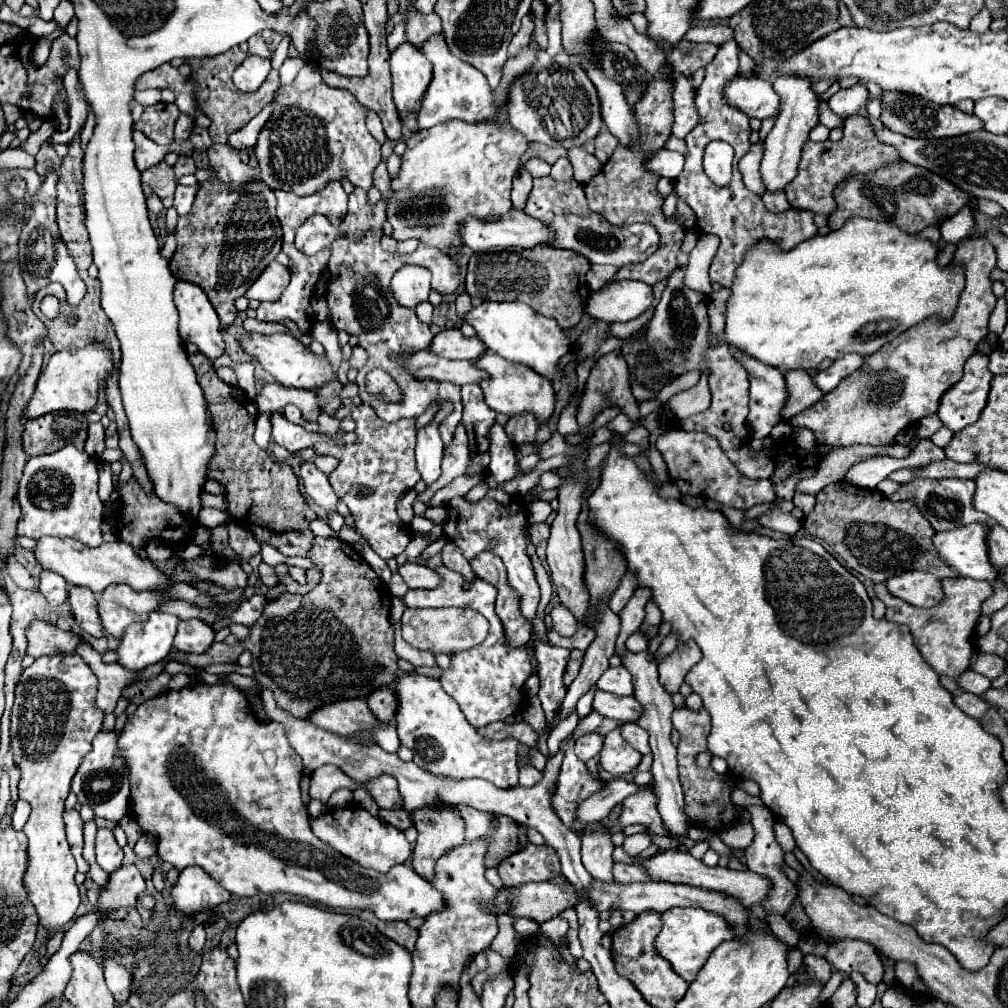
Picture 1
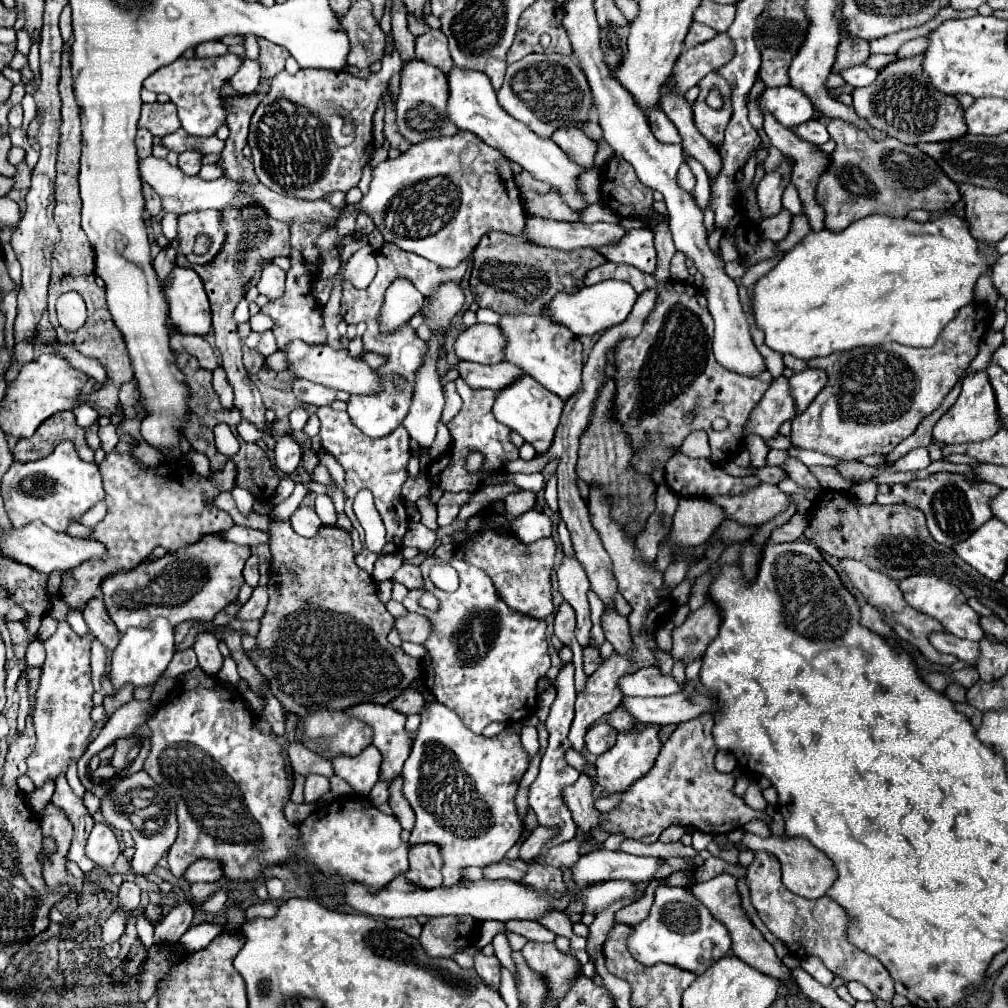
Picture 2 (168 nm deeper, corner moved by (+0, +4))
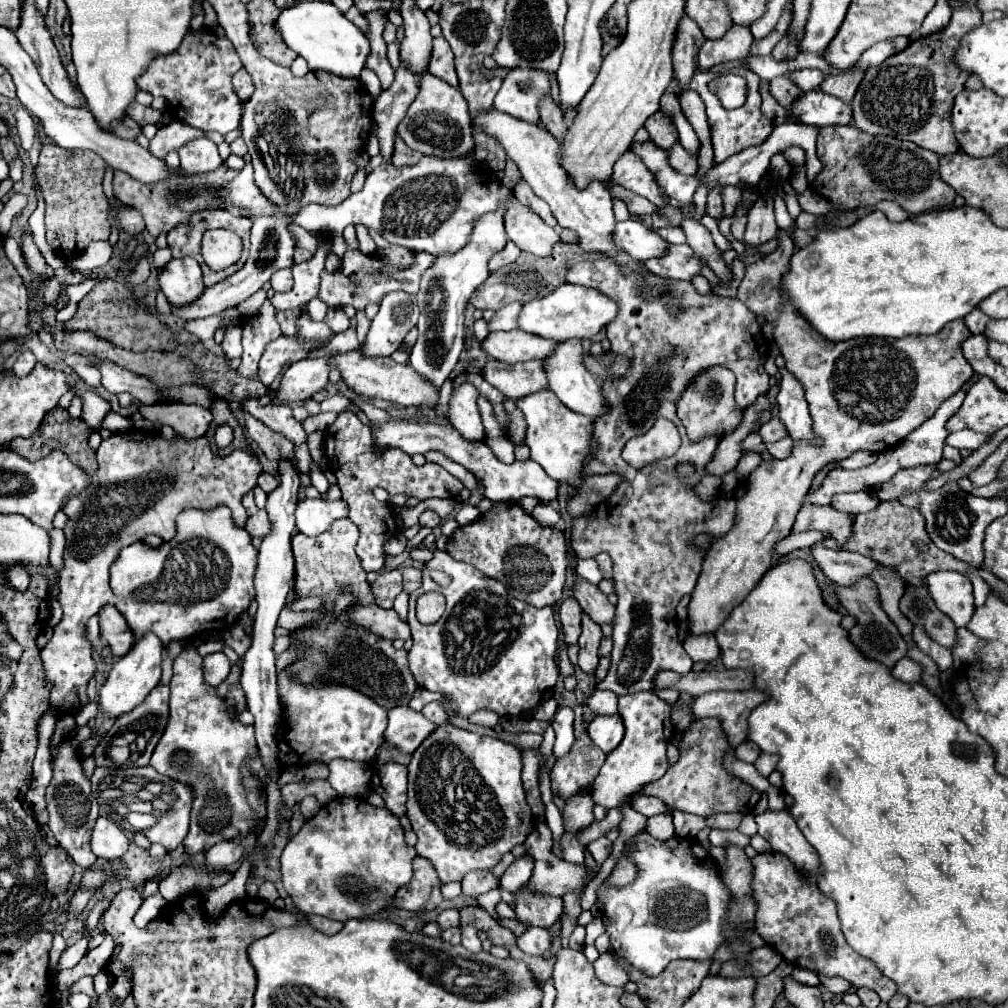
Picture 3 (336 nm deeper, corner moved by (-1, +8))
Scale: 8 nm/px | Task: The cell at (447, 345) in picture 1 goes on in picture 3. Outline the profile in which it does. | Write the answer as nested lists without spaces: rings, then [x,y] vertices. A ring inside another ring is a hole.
[[[510,330],[488,334],[488,338],[482,342],[482,350],[504,364],[518,364],[528,360],[546,360],[554,354],[556,344],[556,340],[538,338],[522,330]]]

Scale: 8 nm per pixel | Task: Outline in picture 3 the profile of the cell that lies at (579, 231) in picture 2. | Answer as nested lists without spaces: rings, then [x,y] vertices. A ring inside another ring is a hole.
[[[634,220],[618,222],[614,240],[618,240],[620,248],[626,248],[626,252],[630,252],[638,260],[662,258],[668,254],[668,248],[670,248],[670,242],[666,242],[654,230],[642,226],[640,222],[634,222]]]

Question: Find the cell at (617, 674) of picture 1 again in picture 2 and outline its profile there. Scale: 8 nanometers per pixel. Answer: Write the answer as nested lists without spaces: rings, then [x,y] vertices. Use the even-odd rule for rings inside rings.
[[[657,666],[639,668],[619,678],[619,690],[625,696],[669,696],[679,692],[673,676],[663,676]]]

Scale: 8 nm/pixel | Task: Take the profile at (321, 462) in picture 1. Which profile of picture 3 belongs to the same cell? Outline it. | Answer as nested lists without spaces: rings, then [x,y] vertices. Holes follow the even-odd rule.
[[[304,442],[304,444],[300,444],[296,450],[294,450],[294,454],[298,456],[298,462],[300,462],[300,470],[302,472],[310,472],[310,462],[312,462],[312,458],[310,458],[310,452],[308,452],[308,444]]]

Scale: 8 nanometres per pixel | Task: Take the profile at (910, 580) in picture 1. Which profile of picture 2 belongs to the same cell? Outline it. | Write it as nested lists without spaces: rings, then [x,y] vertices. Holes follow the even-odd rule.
[[[917,574],[917,576],[909,576],[909,578],[901,580],[899,588],[903,592],[905,602],[911,608],[937,618],[947,628],[947,632],[955,634],[957,638],[967,638],[967,640],[975,640],[975,642],[979,642],[983,638],[983,628],[979,624],[981,616],[967,604],[965,594],[961,594],[959,588],[953,588],[953,584],[945,582],[943,578],[931,576],[931,574],[929,576],[927,574]]]

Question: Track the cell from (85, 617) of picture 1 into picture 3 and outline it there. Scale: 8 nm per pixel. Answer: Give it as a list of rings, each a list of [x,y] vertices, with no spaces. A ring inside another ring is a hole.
[[[106,606],[98,616],[100,616],[100,634],[108,642],[112,654],[126,656],[126,652],[130,652],[132,644],[136,642],[126,618],[114,606]]]

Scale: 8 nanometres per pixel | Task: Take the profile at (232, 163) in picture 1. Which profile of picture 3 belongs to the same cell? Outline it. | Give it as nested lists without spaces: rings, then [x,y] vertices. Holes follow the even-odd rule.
[[[174,120],[174,122],[166,124],[164,128],[158,128],[156,136],[150,140],[148,150],[150,150],[150,154],[154,154],[156,158],[164,160],[164,156],[166,156],[168,152],[178,150],[178,148],[184,146],[186,142],[196,140],[196,138],[200,138],[200,136],[204,136],[202,130],[190,128],[188,124],[182,124],[182,122]]]

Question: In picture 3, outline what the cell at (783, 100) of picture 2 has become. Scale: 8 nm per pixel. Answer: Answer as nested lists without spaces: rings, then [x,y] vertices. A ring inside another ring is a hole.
[[[812,90],[794,102],[794,116],[802,124],[816,128],[846,126],[852,122],[852,108],[834,96]]]

